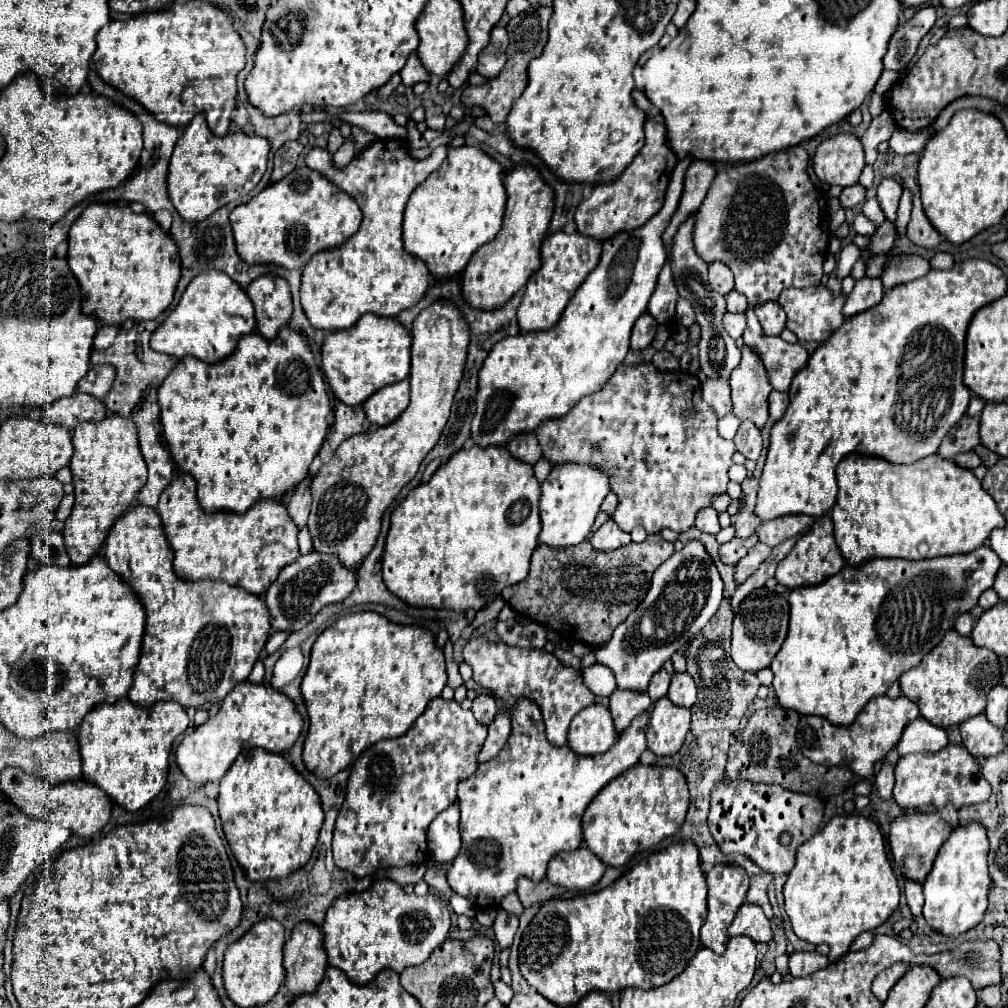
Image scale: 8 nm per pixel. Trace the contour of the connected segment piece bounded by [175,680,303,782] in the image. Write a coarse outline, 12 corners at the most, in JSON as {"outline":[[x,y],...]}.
{"outline":[[239,682],[177,746],[191,782],[243,748],[287,752],[303,718],[269,684]]}

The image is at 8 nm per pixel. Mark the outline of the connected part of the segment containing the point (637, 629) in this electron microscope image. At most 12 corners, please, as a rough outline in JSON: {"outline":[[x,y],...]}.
{"outline":[[699,540],[593,650],[617,688],[651,676],[707,626],[723,580]]}

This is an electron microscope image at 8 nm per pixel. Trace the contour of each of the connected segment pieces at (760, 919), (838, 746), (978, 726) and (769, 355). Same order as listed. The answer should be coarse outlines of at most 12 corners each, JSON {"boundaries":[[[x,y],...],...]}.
{"boundaries":[[[745,902],[729,936],[755,942],[773,940],[771,922],[761,906]],[[877,696],[849,726],[801,716],[797,744],[871,776],[919,708]],[[985,714],[961,724],[963,746],[975,758],[1005,750],[1003,730]],[[747,310],[749,346],[773,390],[787,392],[809,354],[799,343],[767,336]]]}

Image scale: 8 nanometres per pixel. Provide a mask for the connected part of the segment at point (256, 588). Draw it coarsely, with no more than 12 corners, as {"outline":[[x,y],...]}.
{"outline":[[177,474],[157,512],[185,580],[265,594],[299,558],[287,508],[203,512]]}

